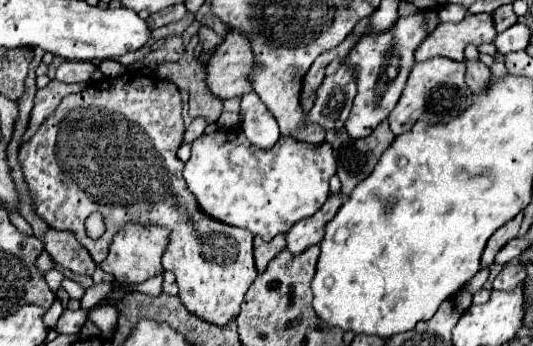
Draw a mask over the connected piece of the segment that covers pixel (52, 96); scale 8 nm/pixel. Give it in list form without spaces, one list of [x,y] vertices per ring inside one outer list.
[[[52,79],[44,89],[38,89],[38,93],[36,93],[36,97],[34,97],[34,107],[32,107],[32,111],[30,111],[28,129],[26,129],[26,133],[22,135],[20,141],[22,141],[22,143],[28,141],[28,139],[36,133],[36,129],[40,127],[40,123],[46,119],[46,115],[50,115],[66,95],[76,93],[76,91],[82,91],[82,89],[86,89],[88,85],[90,85],[88,81],[86,81],[86,83],[70,83],[70,85],[68,85],[68,83],[62,83],[62,81]]]

